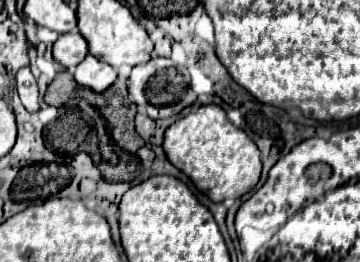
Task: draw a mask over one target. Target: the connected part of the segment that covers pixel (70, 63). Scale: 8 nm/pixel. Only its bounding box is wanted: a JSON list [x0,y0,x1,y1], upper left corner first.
[53,30,87,70]

